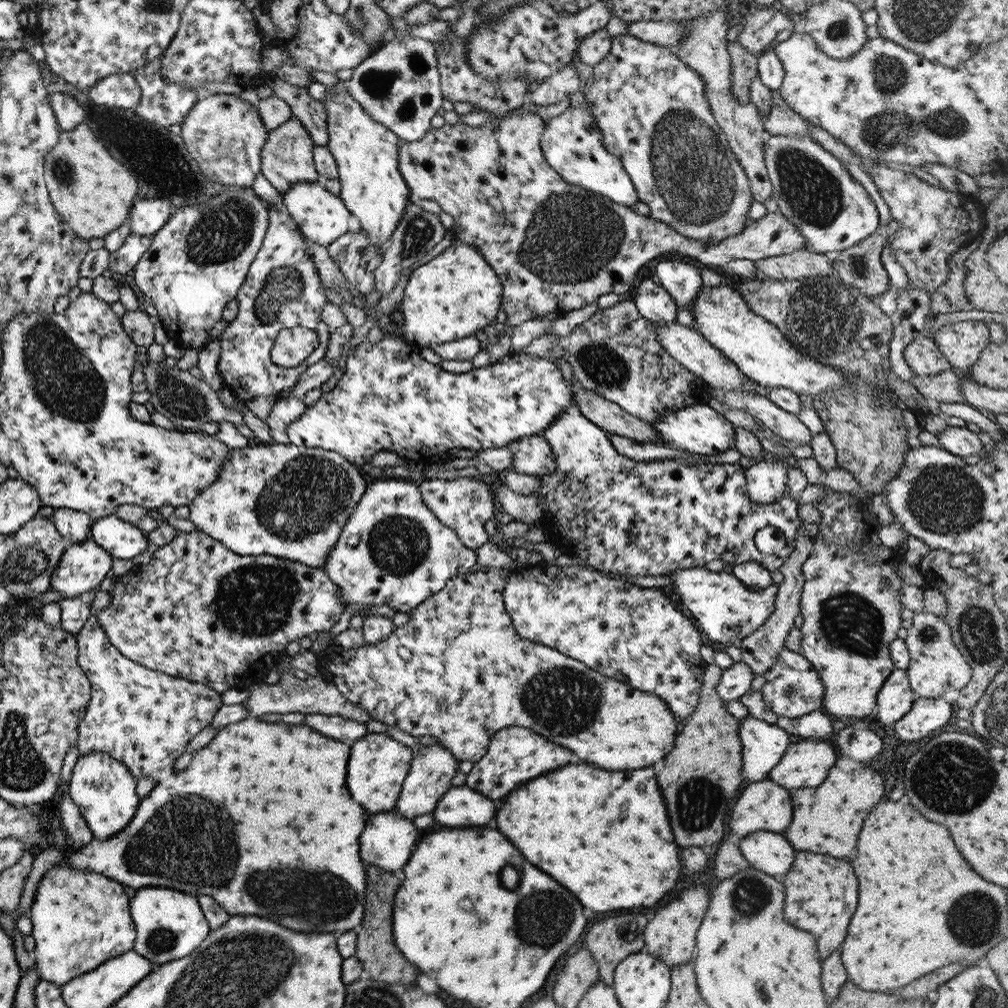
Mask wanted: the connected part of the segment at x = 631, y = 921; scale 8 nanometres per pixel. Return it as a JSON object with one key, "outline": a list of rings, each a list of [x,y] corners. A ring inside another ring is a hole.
{"outline":[[[615,916],[600,920],[589,927],[589,930],[582,935],[583,947],[586,948],[595,959],[598,966],[598,980],[607,986],[612,986],[612,974],[617,963],[629,954],[643,950],[644,940],[642,932],[644,929],[645,918],[643,916]]]}

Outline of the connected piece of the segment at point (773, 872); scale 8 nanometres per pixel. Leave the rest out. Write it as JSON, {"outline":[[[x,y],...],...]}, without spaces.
{"outline":[[[753,832],[738,839],[737,843],[749,866],[769,876],[783,876],[793,864],[795,850],[781,834]]]}

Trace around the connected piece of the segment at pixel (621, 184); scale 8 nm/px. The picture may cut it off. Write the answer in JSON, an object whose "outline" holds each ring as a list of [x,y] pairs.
{"outline":[[[586,105],[576,109],[569,106],[549,121],[545,119],[545,124],[539,141],[542,155],[565,182],[600,194],[621,206],[631,207],[638,201],[633,183],[622,164],[602,145],[601,131]]]}

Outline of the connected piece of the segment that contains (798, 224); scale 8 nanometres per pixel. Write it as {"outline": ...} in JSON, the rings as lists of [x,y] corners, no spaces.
{"outline":[[[766,135],[764,165],[772,186],[771,198],[781,213],[804,236],[804,248],[829,256],[871,236],[878,227],[873,200],[840,163],[810,136]]]}

